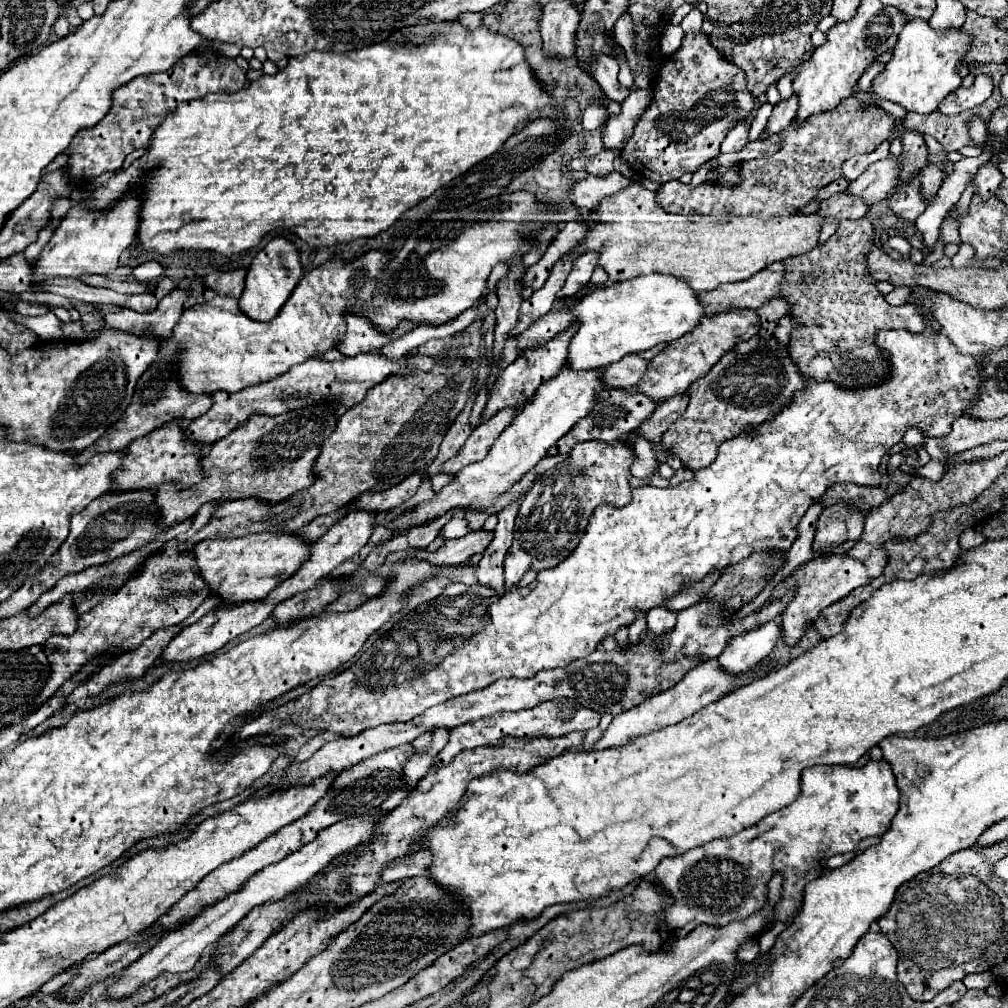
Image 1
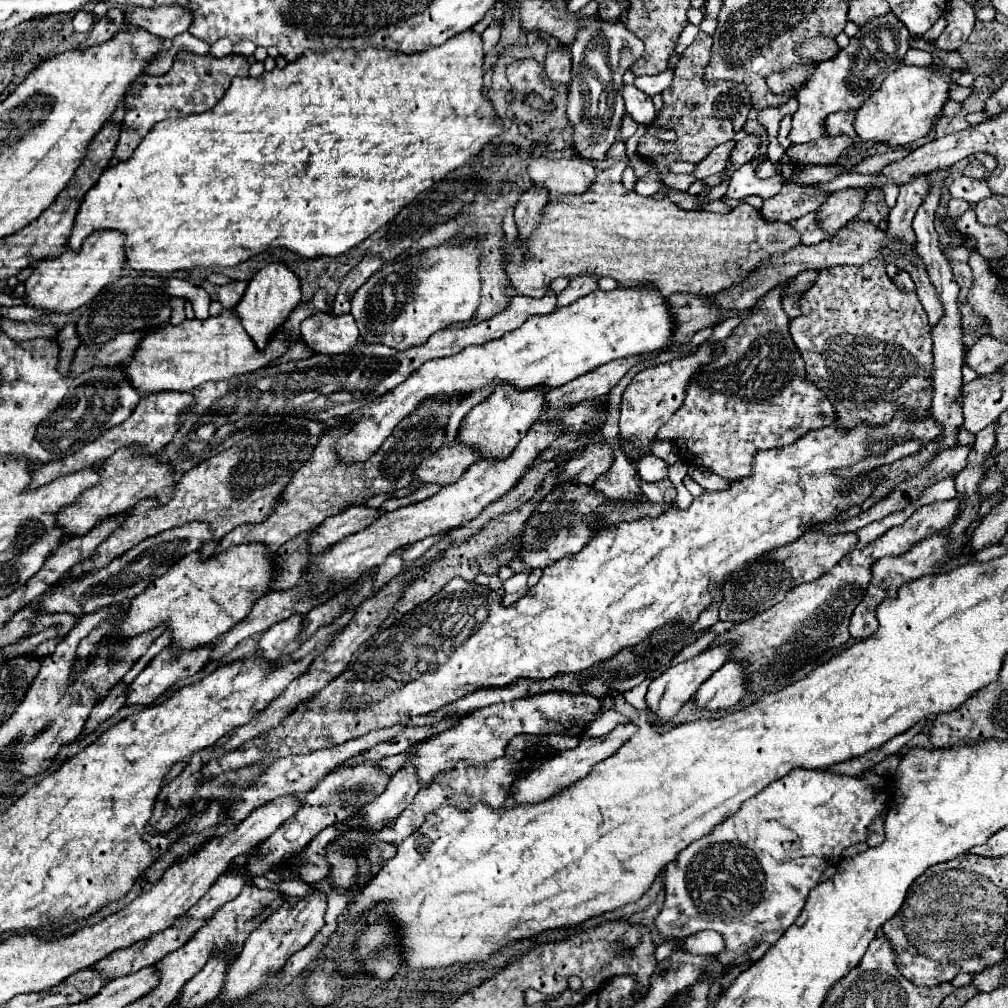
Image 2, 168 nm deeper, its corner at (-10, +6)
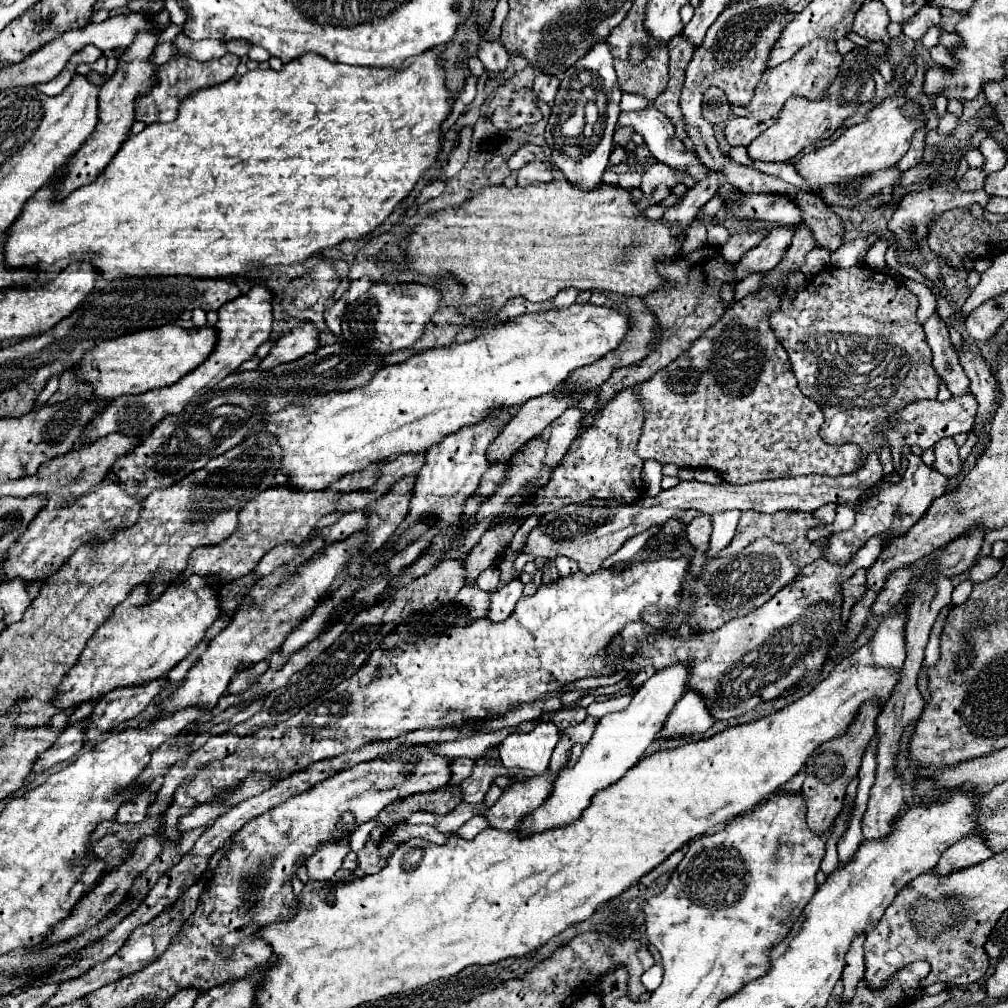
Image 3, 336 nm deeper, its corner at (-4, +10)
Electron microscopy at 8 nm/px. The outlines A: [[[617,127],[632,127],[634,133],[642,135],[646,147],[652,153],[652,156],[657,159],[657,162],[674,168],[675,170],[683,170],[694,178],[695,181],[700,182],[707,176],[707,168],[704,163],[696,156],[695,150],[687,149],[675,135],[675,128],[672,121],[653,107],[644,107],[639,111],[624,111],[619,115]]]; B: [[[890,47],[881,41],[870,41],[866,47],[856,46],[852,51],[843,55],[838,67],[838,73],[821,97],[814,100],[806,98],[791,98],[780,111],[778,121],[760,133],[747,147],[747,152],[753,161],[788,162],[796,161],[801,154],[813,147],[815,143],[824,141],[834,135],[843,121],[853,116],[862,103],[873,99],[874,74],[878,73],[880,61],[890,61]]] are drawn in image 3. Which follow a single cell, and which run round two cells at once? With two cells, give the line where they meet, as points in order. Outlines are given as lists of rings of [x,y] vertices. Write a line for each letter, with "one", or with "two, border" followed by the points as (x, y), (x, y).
A: one
B: one

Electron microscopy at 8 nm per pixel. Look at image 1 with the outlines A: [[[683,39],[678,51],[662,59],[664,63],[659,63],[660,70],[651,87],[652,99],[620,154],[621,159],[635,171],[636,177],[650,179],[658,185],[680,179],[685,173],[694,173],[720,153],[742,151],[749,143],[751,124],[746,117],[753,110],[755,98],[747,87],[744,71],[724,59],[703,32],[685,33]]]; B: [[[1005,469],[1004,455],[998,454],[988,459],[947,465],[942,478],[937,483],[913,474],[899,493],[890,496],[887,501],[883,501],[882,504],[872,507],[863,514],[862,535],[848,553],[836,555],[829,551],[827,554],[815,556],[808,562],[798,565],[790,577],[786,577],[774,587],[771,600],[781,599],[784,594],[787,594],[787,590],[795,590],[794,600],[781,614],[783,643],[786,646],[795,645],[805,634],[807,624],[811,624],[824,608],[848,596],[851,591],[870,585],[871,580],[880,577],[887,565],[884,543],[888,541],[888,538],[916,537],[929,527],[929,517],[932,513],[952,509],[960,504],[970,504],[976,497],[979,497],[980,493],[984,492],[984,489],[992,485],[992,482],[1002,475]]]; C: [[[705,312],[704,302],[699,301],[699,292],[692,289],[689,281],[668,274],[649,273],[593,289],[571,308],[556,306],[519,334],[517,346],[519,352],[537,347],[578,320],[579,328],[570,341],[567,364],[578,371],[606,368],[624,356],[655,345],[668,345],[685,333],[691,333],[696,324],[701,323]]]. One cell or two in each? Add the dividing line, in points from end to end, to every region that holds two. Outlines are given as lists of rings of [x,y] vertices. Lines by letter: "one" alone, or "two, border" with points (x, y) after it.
A: two, border (745, 118), (742, 118), (722, 139), (719, 146), (721, 152)
B: one
C: one

